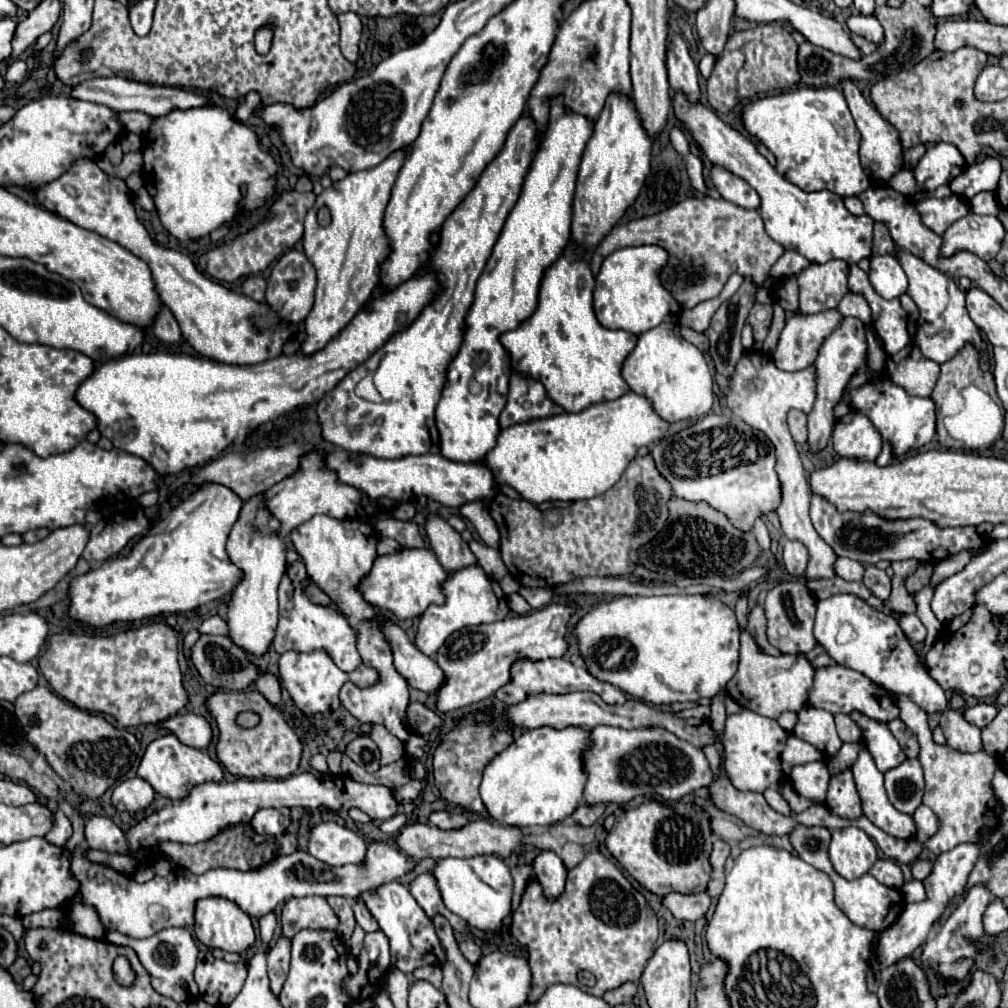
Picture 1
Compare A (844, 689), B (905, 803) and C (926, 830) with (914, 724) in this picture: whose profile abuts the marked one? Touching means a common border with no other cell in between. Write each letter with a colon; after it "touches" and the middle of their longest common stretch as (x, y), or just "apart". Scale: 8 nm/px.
A: touches (896, 705)
B: touches (923, 779)
C: touches (936, 816)

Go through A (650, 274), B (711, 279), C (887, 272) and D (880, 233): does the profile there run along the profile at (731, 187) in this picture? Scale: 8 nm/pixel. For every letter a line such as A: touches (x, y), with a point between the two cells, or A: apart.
A: apart
B: touches (738, 204)
C: apart
D: apart

